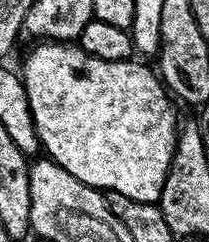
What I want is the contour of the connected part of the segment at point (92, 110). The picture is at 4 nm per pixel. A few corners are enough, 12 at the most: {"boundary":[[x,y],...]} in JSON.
{"boundary":[[45,41],[21,76],[42,152],[158,202],[172,98],[139,59]]}

